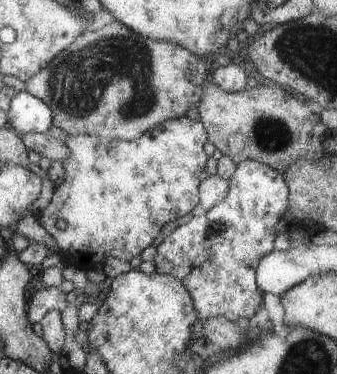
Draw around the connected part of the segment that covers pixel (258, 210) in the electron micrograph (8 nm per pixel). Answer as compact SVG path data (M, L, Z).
M242 160L237 163L228 181L228 193L220 203L201 215L182 220L169 235L162 237L156 246L153 262L156 272L178 278L185 285L200 319L220 316L234 322L238 317L252 317L260 307L260 297L263 295L258 291L256 282L257 265L272 252L272 241L276 237L274 225L282 217L282 213L287 211L289 188L284 175L256 160Z

